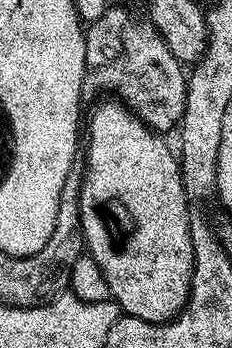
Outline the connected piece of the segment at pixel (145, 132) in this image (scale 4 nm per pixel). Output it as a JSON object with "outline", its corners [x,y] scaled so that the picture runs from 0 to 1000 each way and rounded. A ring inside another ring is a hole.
{"outline":[[[431,302],[371,348],[379,454],[353,463],[362,523],[345,540],[345,661],[362,678],[375,736],[440,767],[474,856],[556,911],[647,928],[746,922],[797,876],[828,833],[836,710],[819,687],[810,638],[819,569],[793,543],[763,443],[703,405],[677,374],[642,371],[547,302]],[[431,359],[466,371],[453,417],[431,417]]]}

